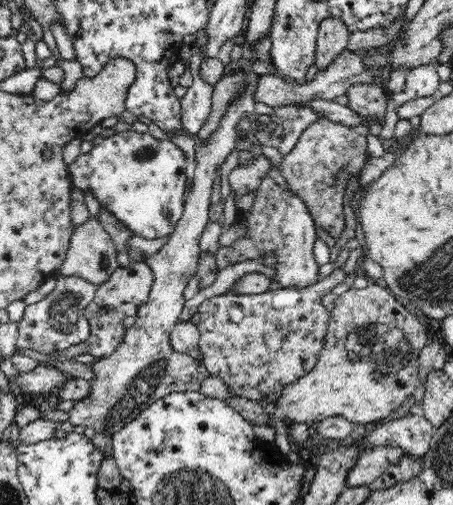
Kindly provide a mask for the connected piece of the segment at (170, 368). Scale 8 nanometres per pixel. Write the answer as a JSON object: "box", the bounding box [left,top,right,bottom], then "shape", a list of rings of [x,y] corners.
{"box":[67,77,273,435],"shape":[[[256,77],[248,83],[241,97],[229,106],[213,137],[207,143],[196,141],[196,170],[191,191],[184,200],[182,217],[171,233],[170,240],[162,246],[162,250],[145,258],[154,276],[148,302],[144,302],[138,308],[135,325],[126,330],[124,341],[116,351],[92,364],[95,379],[89,381],[90,394],[88,398],[75,401],[67,422],[68,428],[93,426],[96,431],[110,432],[113,435],[159,398],[180,391],[200,391],[202,381],[211,375],[197,359],[175,352],[169,344],[169,336],[184,306],[183,290],[189,279],[197,272],[198,258],[201,254],[200,236],[205,232],[204,228],[209,222],[209,207],[217,194],[219,175],[216,174],[216,170],[234,150],[238,122],[250,114],[273,117],[273,108],[254,101],[252,97],[254,92],[256,92]]]}

